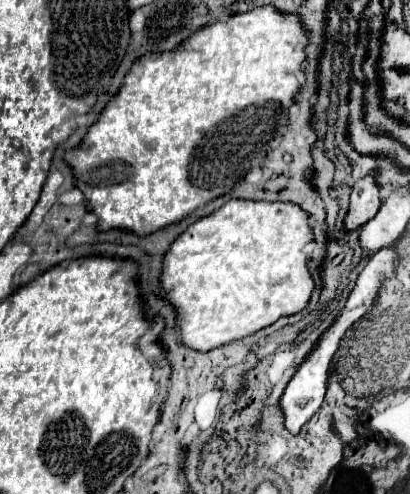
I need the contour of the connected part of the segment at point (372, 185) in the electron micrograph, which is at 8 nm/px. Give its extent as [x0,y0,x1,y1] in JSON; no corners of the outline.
[344,177,380,231]

